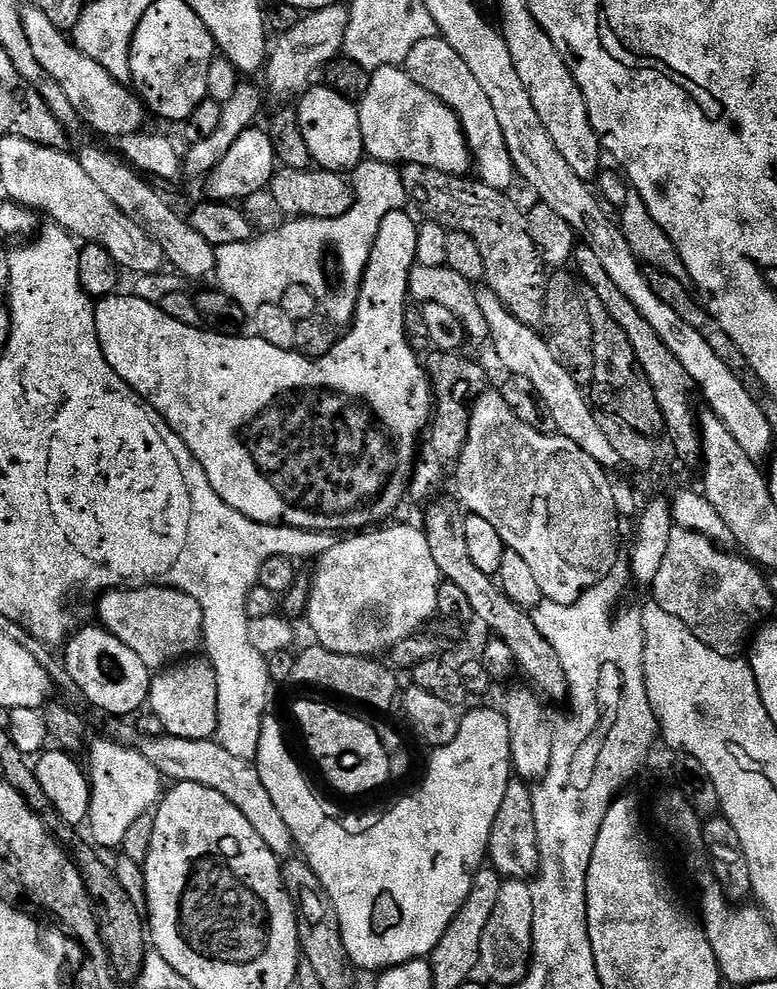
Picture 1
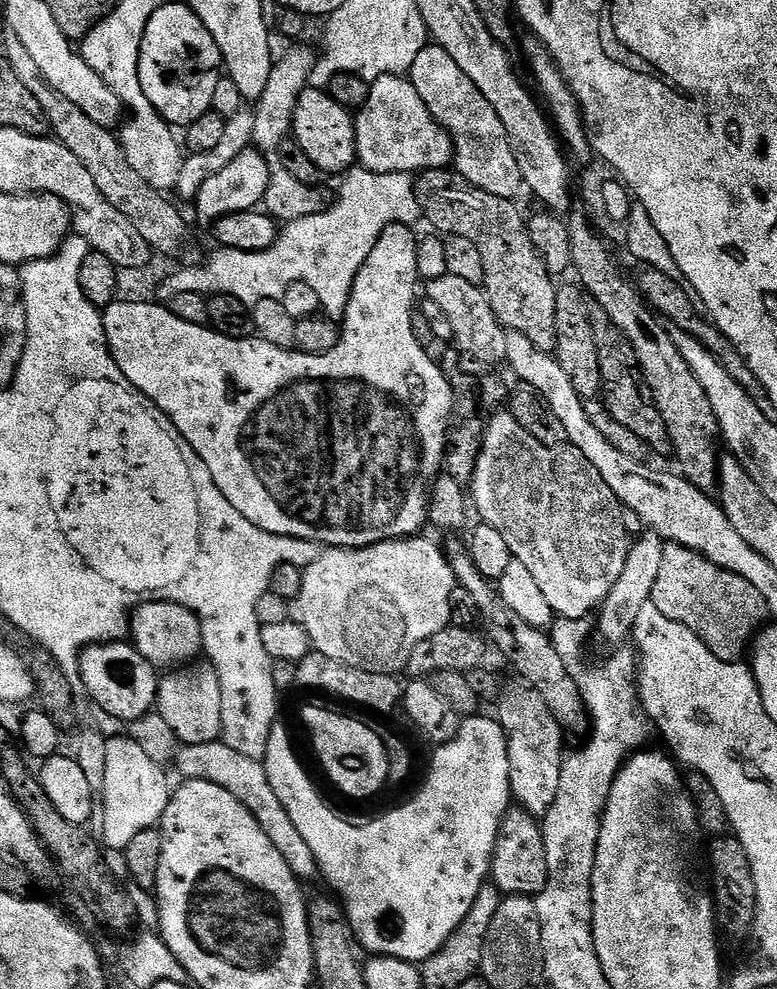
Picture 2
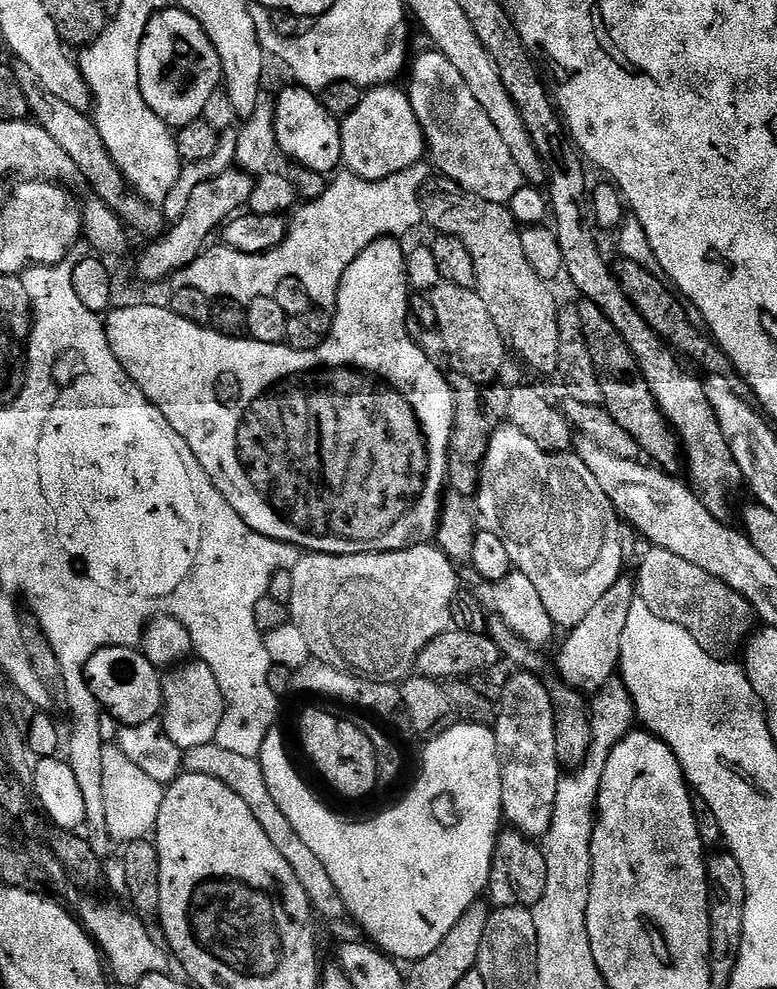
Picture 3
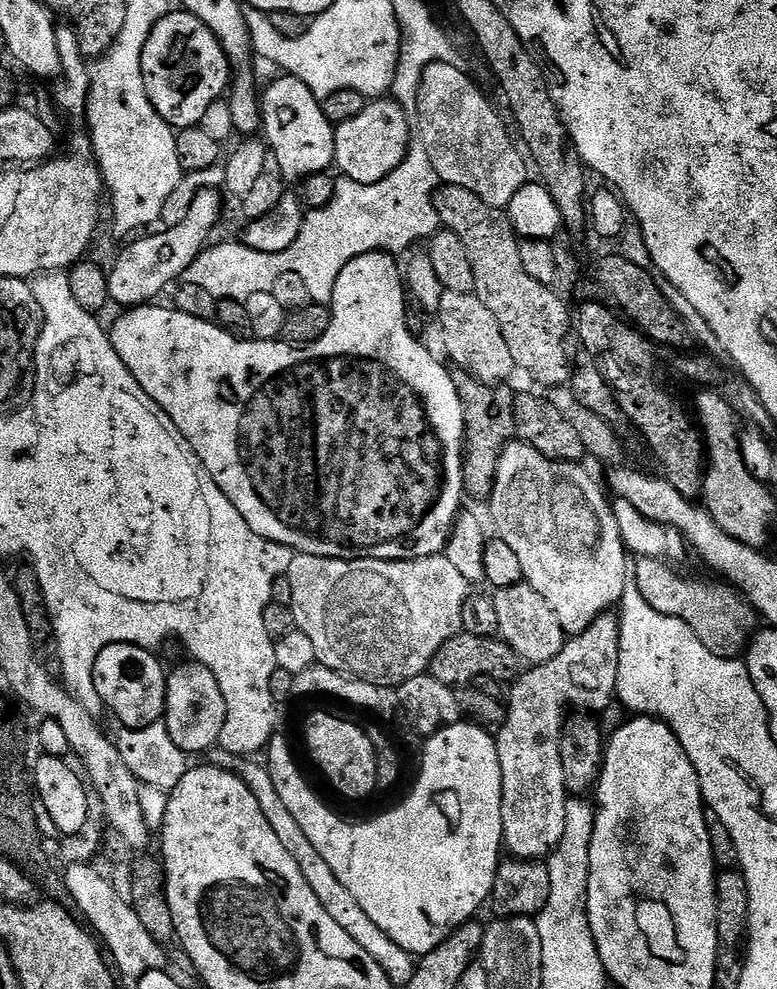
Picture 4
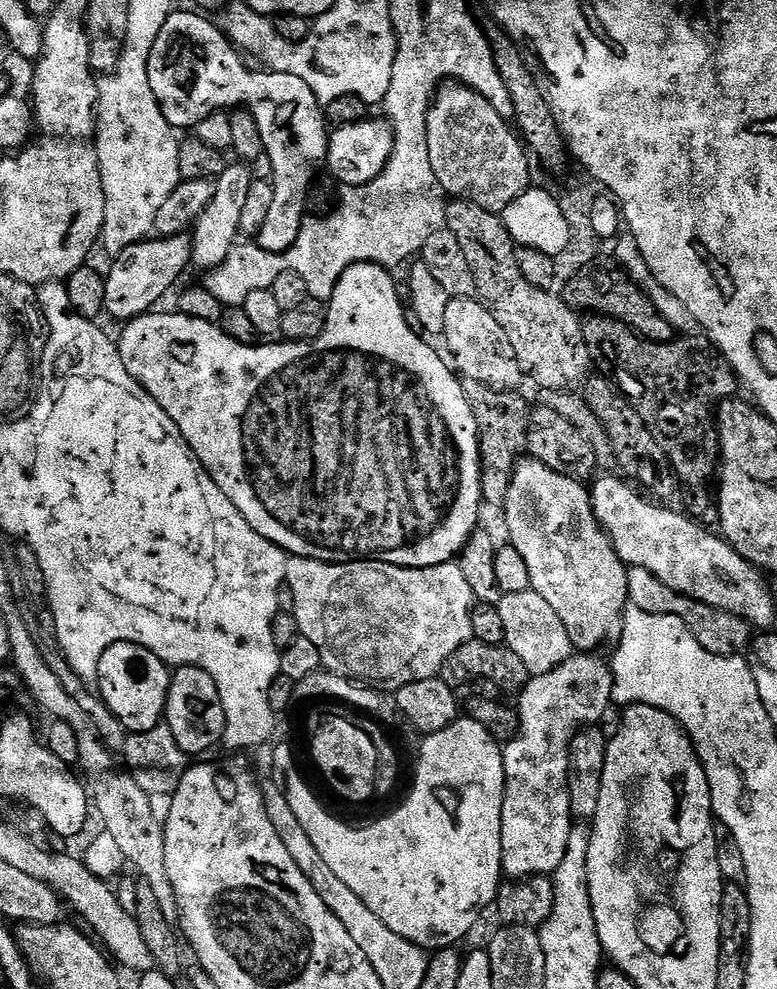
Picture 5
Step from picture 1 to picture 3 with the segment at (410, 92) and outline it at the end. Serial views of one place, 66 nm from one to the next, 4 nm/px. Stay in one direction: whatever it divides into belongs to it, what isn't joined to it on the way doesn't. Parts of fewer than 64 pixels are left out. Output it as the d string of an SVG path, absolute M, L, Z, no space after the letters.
M376 86L365 91L362 106L358 106L358 110L354 110L354 114L343 117L340 125L342 152L344 154L343 167L345 169L348 167L356 175L353 177L359 178L361 181L385 180L402 170L414 167L425 159L426 139L424 130L412 109L412 100L403 87L396 87Z

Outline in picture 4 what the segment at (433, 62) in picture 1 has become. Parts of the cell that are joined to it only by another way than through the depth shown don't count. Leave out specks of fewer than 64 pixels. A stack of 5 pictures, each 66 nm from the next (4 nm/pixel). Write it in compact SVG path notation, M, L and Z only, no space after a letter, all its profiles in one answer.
M438 62L424 71L414 109L415 115L420 115L419 143L426 150L441 185L462 186L462 190L478 194L491 208L507 209L514 194L530 180L525 153L512 145L503 118L484 97L483 90L456 67L455 63Z

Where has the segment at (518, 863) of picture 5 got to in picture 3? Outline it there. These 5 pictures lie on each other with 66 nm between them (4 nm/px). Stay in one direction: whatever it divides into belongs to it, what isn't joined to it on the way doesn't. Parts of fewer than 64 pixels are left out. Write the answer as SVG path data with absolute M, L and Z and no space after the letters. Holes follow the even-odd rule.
M622 578L608 591L590 610L577 626L567 633L564 645L560 648L560 676L559 679L578 688L585 694L596 694L613 683L620 666L622 654L622 634L626 630L626 618L630 615L632 601L637 599L638 588L628 578ZM523 670L515 673L508 681L503 681L498 711L494 721L496 741L500 747L500 754L504 761L502 764L502 806L504 807L504 820L515 831L529 838L544 838L552 829L552 819L556 810L556 799L562 779L562 765L558 758L558 738L556 737L556 715L552 705L549 685L543 684L537 673ZM613 675L613 676L612 676Z

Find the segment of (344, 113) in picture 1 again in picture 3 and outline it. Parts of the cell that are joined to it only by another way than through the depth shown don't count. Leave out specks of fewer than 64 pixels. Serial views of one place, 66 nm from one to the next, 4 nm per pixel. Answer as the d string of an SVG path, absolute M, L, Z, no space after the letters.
M291 86L275 103L276 143L279 151L289 156L289 161L306 166L315 172L332 174L341 167L344 154L340 137L341 121L324 109L323 99L303 86Z

